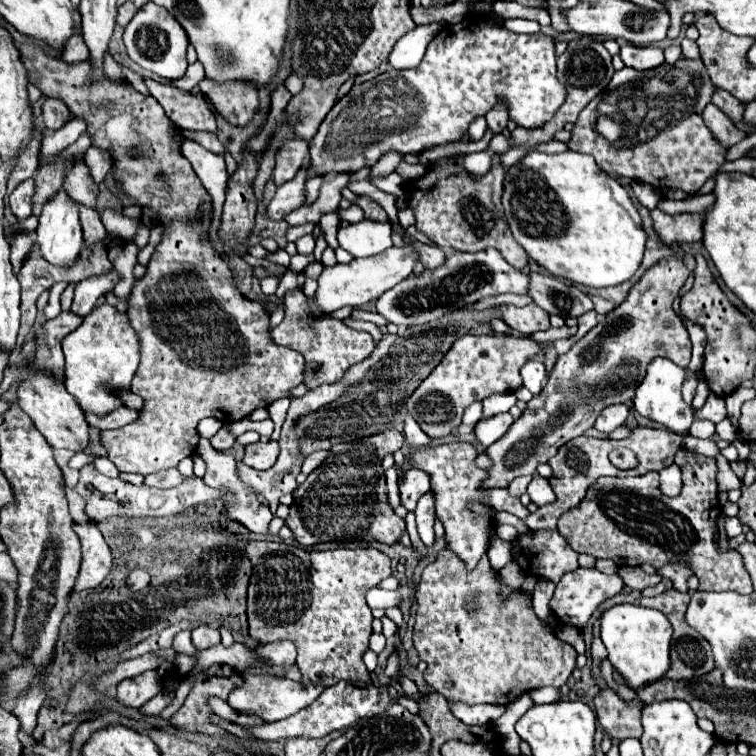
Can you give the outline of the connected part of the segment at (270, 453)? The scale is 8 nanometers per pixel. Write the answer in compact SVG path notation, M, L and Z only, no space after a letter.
M268 441L268 443L250 443L246 445L244 453L244 463L254 469L268 469L276 463L278 457L278 441Z

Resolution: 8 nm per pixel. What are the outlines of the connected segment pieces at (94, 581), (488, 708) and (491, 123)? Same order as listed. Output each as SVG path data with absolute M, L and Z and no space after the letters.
M94 521L74 523L74 533L80 537L82 543L82 565L74 589L82 591L82 589L98 587L102 579L108 575L112 565L110 547L106 545Z
M454 703L454 705L450 705L450 709L466 725L492 723L494 719L498 719L504 713L504 707L500 707L500 705L462 705L462 703Z
M496 103L488 113L486 113L486 121L488 121L488 127L494 131L494 133L500 133L506 123L508 123L508 111L506 111L506 103Z

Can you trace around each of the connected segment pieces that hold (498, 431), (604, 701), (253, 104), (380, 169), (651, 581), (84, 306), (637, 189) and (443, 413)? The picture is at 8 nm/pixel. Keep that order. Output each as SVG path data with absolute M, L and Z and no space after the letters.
M498 413L494 417L478 421L474 427L474 437L482 447L488 447L494 441L498 441L510 429L512 423L514 423L514 419L510 413Z
M604 687L594 697L594 707L604 735L608 735L610 739L640 739L640 713L644 703L624 701L614 689Z
M204 77L198 83L198 89L234 125L246 125L258 111L258 93L254 83L214 83Z
M388 151L382 159L378 159L378 163L372 167L372 177L376 177L376 175L388 175L388 173L392 173L394 169L396 169L396 165L402 161L402 157L396 153L396 151Z
M620 567L618 575L630 589L638 589L638 591L644 591L646 587L654 587L662 581L660 575L646 575L640 567Z
M116 269L106 271L106 275L94 275L94 279L84 279L82 283L76 285L76 293L74 293L74 303L72 303L72 311L78 315L88 315L98 299L106 293L110 293L120 281L120 275Z
M632 181L630 183L636 199L640 201L640 205L644 205L646 209L654 209L656 203L660 201L660 193L654 191L654 187L650 187L648 183L638 183L638 181Z
M462 335L442 357L442 363L408 397L406 409L432 439L446 437L462 423L462 413L472 401L494 393L512 393L522 385L520 367L542 351L542 343L524 335Z

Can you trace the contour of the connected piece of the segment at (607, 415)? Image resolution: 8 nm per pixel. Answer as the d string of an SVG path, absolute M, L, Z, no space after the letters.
M624 403L604 407L604 409L602 409L602 413L598 415L598 419L596 419L594 427L596 427L598 431L610 433L610 431L614 431L616 427L624 425L624 421L626 421L626 417L628 417L628 411L630 411L630 409L628 409Z

